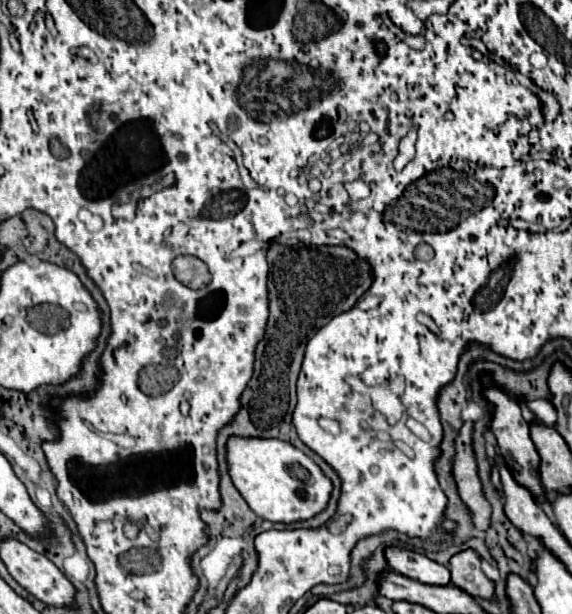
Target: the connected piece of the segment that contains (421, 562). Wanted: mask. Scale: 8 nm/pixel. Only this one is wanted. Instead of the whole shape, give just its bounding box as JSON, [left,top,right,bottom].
[386,548,450,586]

